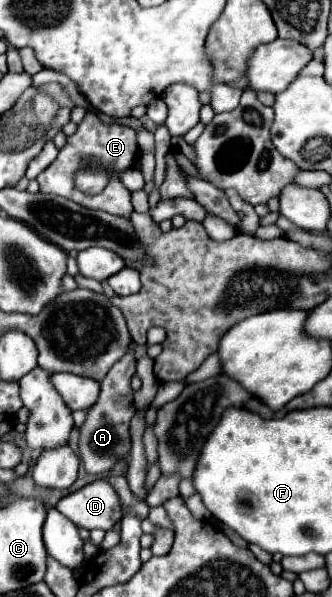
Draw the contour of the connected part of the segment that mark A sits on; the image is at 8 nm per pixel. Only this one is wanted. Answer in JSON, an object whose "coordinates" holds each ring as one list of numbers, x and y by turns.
{"coordinates":[[134,341,130,343,130,349,122,359,118,359,108,375,102,379,102,391,98,401,88,409,86,423,80,427,80,457,84,461,84,467,92,475,102,475,112,469,116,461,122,461,124,455,130,451,130,421,134,417,134,391,130,387,130,379,136,369,136,357,134,357]]}

